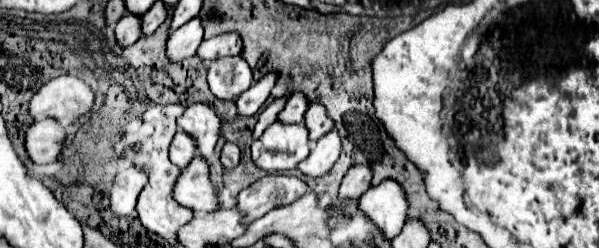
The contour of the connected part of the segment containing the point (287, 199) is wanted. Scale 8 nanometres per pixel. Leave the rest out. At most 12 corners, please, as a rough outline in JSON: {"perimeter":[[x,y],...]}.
{"perimeter":[[270,174],[236,198],[244,224],[288,206],[308,190],[296,176]]}

